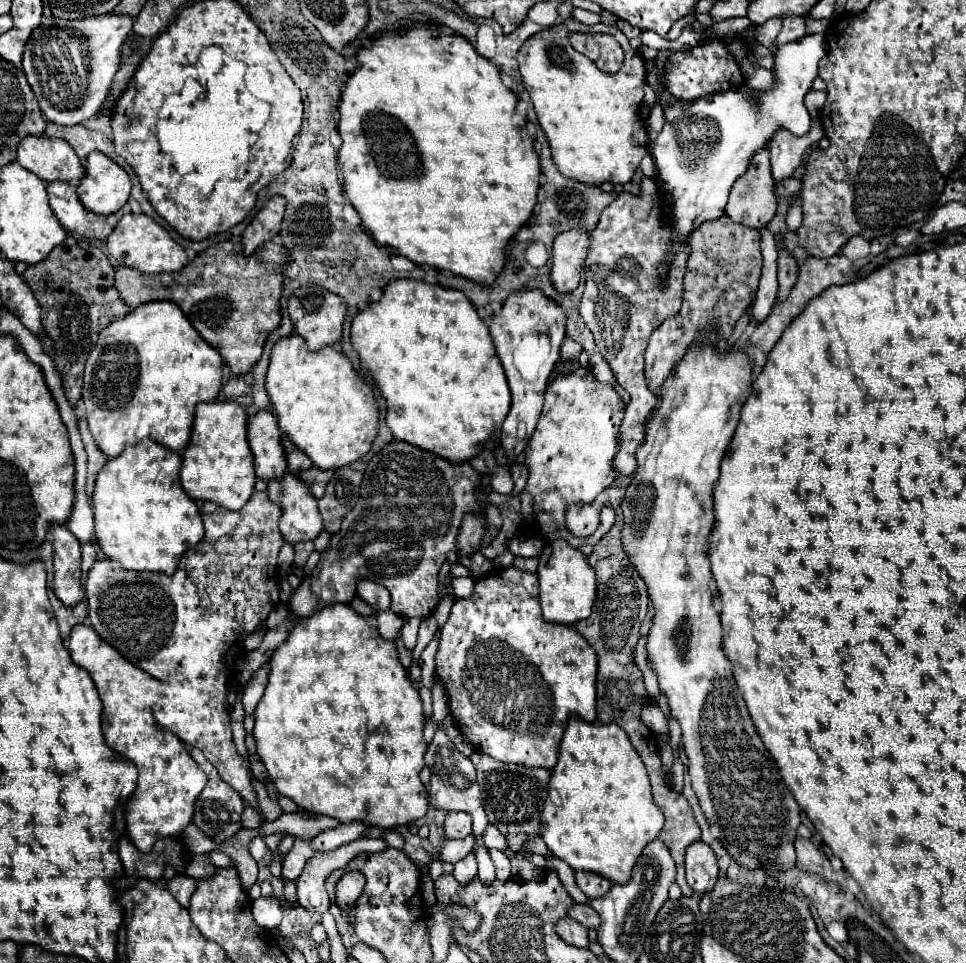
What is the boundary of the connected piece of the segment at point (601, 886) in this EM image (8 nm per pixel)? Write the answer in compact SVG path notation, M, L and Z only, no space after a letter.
M575 872L575 882L581 888L581 892L585 892L589 898L599 898L605 892L609 892L611 882L593 874L593 872Z

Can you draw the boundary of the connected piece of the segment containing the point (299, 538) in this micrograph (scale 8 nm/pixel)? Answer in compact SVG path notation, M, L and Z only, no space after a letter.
M287 474L281 482L267 484L267 496L283 512L279 530L289 544L315 540L323 530L321 514L317 514L317 500L309 498L309 492L293 474Z

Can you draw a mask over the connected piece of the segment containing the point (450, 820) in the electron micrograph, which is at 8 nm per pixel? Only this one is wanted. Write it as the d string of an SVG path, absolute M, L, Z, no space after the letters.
M447 812L445 824L445 838L453 840L453 838L465 838L471 834L471 818L465 812Z

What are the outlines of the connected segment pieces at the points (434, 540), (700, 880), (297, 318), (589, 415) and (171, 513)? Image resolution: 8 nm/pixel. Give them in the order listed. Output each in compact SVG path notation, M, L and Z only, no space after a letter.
M393 440L391 444L387 444L379 454L373 456L373 460L367 464L367 470L365 470L365 478L363 478L363 484L361 484L361 494L359 494L359 500L353 508L353 512L349 512L345 518L343 518L343 524L341 524L341 530L337 534L331 536L331 544L325 552L321 552L321 560L317 564L317 568L313 570L313 576L305 578L303 584L293 592L291 600L289 600L289 610L297 616L311 616L315 614L315 610L319 612L323 606L329 606L329 604L351 604L351 600L355 598L357 594L357 582L361 578L365 580L371 580L371 582L379 582L383 584L389 592L391 592L391 598L393 598L393 612L397 612L399 616L403 618L427 618L433 614L437 602L439 602L439 570L443 566L443 562L447 560L447 554L449 552L459 552L457 550L457 532L461 528L461 522L463 522L463 516L465 514L483 514L483 502L477 498L477 490L485 486L481 484L481 476L469 466L469 464L459 464L459 466L453 466L449 464L447 460L439 458L437 454L431 454L431 452L425 452L425 450L419 450L417 446L411 446L411 444L405 444L405 442L399 442L399 440Z
M693 842L687 848L685 856L685 868L687 868L687 884L697 892L705 894L709 892L719 876L717 856L705 842Z
M311 286L309 296L291 296L289 298L289 316L293 320L295 332L299 336L305 338L309 350L317 352L325 346L333 346L335 342L341 340L343 336L343 320L345 320L345 312L347 312L347 304L343 302L343 298L339 298L337 294L321 288L321 286Z
M587 368L569 376L557 376L547 392L537 428L525 448L529 482L521 494L521 510L529 528L537 528L549 540L563 538L573 548L597 544L607 532L577 538L565 528L565 510L575 502L593 502L599 492L615 480L613 458L619 446L619 426L623 422L623 400L609 384L601 384Z
M151 438L129 446L121 456L111 458L97 474L95 492L91 498L95 512L95 538L103 554L119 562L127 570L149 570L171 576L177 570L179 558L203 538L203 520L197 504L185 494L179 482L181 456Z

